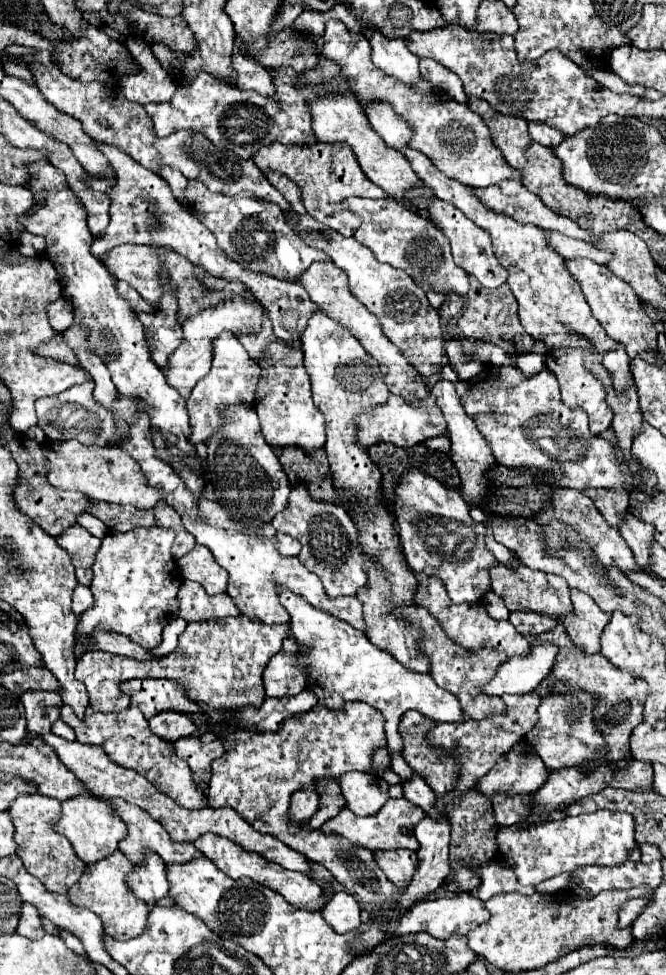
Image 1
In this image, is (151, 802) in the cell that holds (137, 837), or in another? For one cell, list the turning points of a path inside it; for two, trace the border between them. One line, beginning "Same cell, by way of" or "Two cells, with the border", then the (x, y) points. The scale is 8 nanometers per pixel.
Two cells, with the border (111, 804), (126, 802), (130, 805), (135, 805), (146, 811), (152, 819), (160, 823), (168, 832), (170, 839), (175, 840), (176, 843), (193, 842)

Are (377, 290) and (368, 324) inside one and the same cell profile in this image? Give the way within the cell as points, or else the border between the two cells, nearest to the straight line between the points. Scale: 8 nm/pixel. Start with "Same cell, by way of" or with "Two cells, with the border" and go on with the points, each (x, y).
Two cells, with the border (333, 263), (346, 272), (352, 295), (378, 318), (384, 335), (400, 349), (408, 363), (414, 366), (414, 369), (418, 371), (425, 381)

